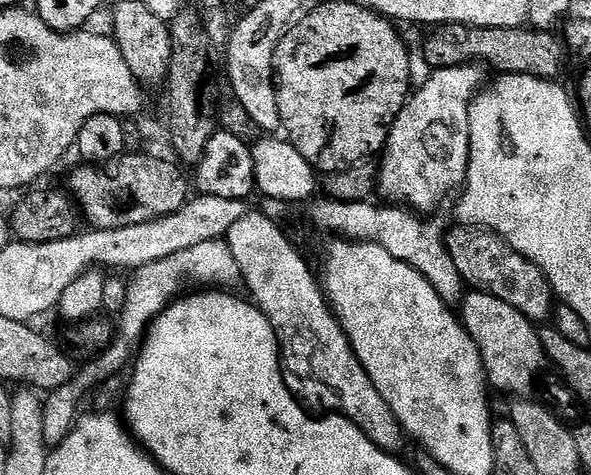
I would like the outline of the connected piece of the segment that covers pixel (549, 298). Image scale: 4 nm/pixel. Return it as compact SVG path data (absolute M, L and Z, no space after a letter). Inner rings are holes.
M462 224L456 227L446 233L445 248L464 283L483 293L497 296L536 324L543 324L543 321L552 317L555 297L547 278L536 265L515 253L499 234Z

